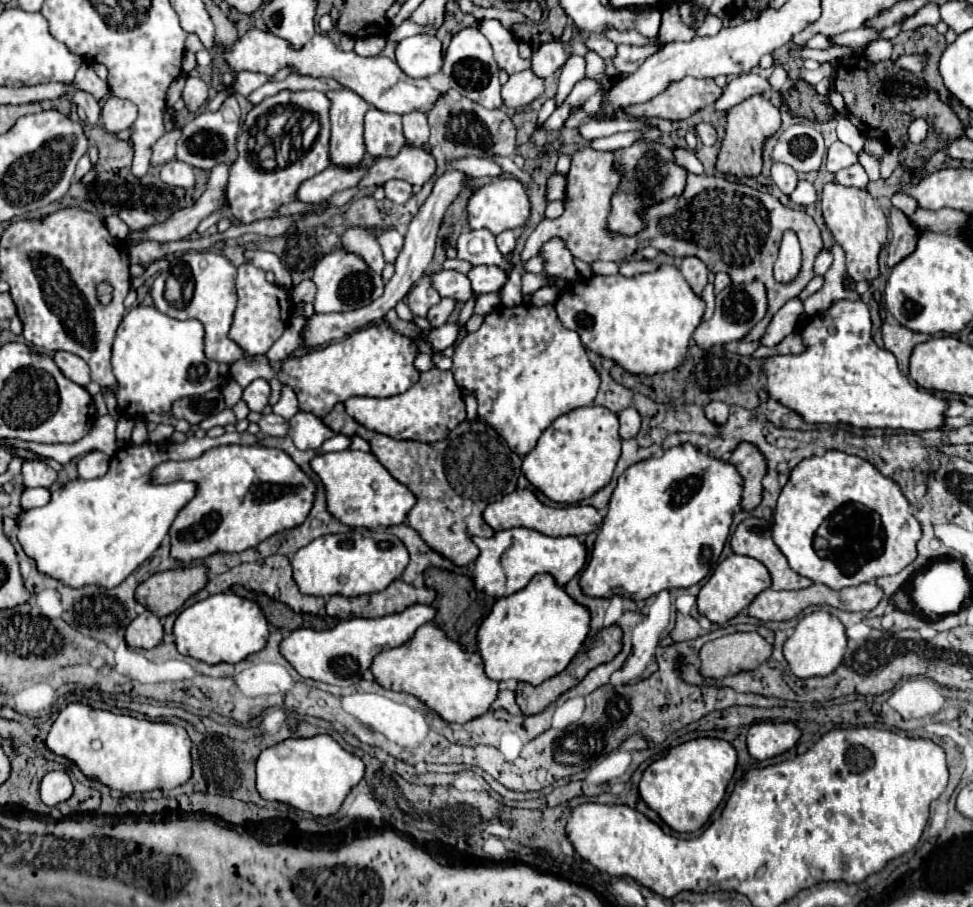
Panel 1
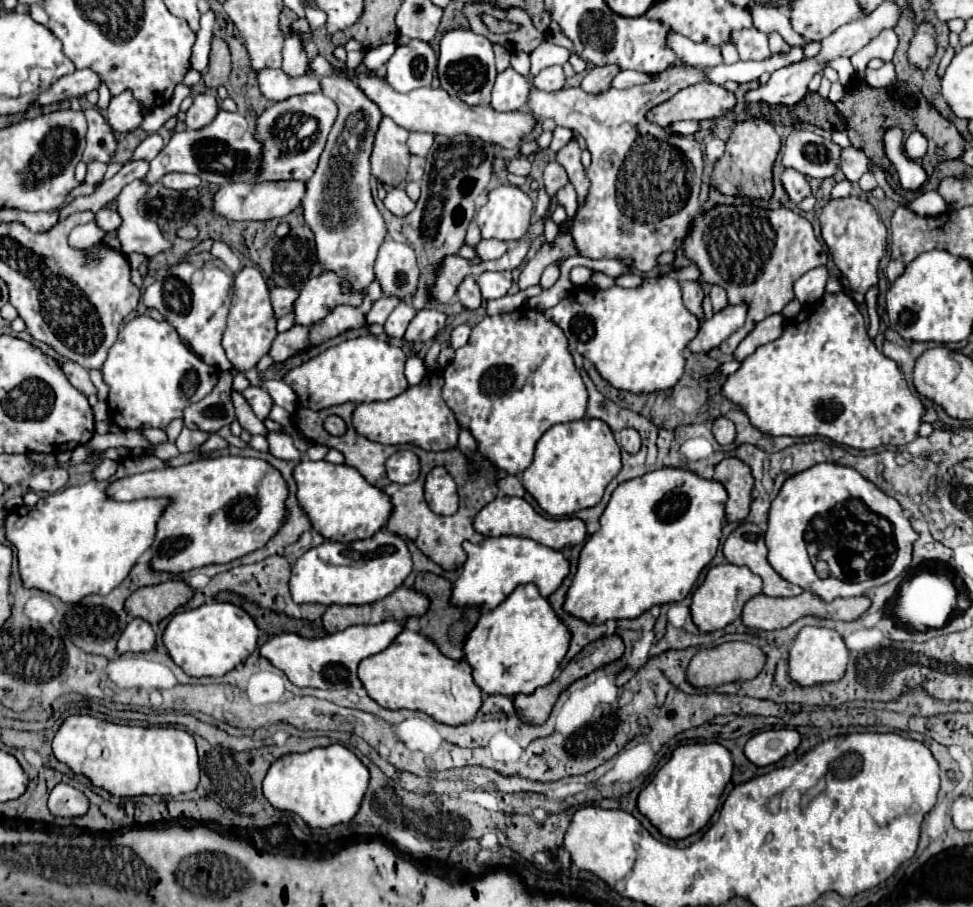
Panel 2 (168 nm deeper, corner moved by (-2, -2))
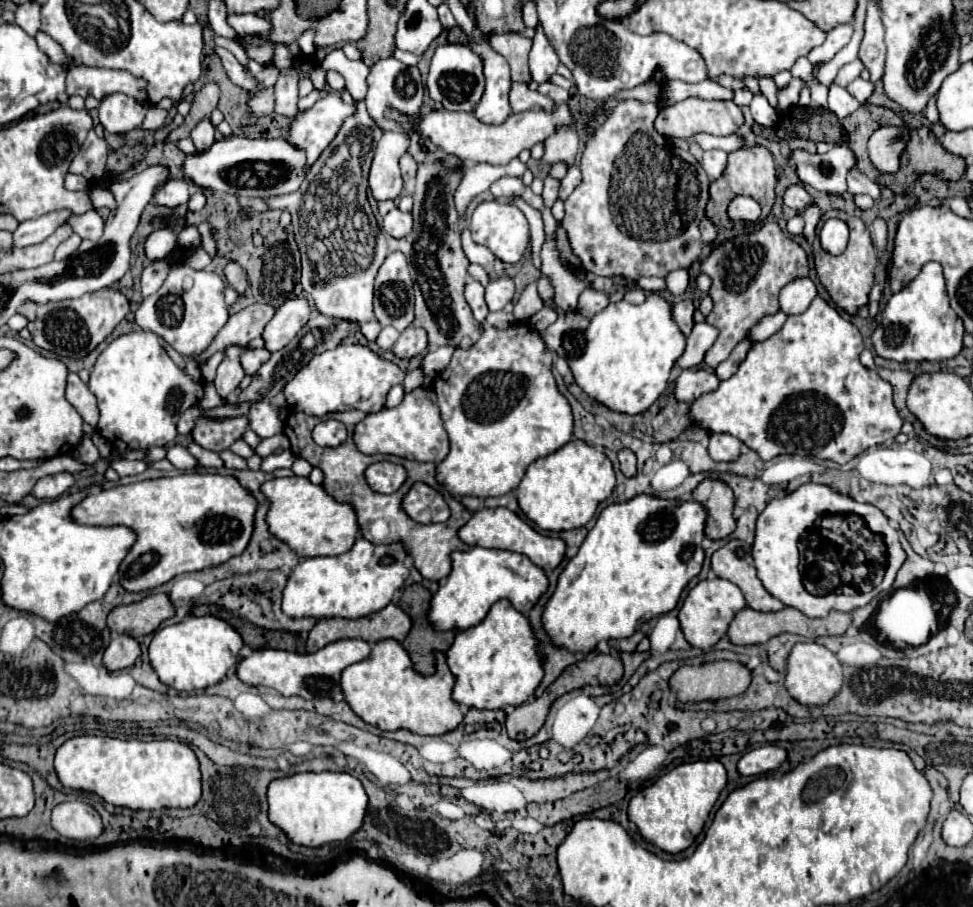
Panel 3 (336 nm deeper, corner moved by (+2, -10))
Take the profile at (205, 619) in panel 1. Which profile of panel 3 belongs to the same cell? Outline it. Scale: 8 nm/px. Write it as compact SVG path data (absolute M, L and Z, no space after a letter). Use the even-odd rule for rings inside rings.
M187 616L183 622L173 624L173 626L165 626L153 636L153 640L149 644L149 660L151 660L151 666L155 668L155 672L163 684L167 684L175 690L191 692L191 690L201 690L201 688L207 688L207 686L221 682L227 676L229 668L233 668L237 664L241 648L243 648L241 634L225 620L215 618L215 616Z

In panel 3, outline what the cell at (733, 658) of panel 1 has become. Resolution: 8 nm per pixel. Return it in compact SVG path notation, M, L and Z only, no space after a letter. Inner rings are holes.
M717 660L707 662L701 666L681 666L669 680L671 690L677 694L677 700L681 702L701 702L701 700L717 700L717 698L729 698L743 694L747 686L751 684L751 670L743 666L741 662L731 660Z

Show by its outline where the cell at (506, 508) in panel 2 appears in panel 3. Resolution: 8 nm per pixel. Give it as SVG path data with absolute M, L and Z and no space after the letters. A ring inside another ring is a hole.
M483 508L473 514L473 518L461 528L459 538L469 546L481 546L481 548L499 548L499 550L511 550L519 552L531 558L533 564L541 566L545 572L555 570L561 560L565 558L567 544L561 538L543 536L537 530L533 530L525 520L521 520L515 512L509 508Z

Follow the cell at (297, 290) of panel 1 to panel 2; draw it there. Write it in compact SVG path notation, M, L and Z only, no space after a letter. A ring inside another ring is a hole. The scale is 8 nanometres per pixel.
M269 288L269 298L273 302L273 312L277 318L283 318L293 310L293 302L297 298L297 290L293 288Z

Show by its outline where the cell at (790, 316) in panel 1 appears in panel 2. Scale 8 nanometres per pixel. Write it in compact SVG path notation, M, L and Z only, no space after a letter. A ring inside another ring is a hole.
M773 314L773 316L765 318L747 334L747 338L741 342L741 346L737 346L737 350L733 352L733 358L745 360L749 354L755 352L757 346L777 340L783 334L783 326L785 326L785 320L781 314Z

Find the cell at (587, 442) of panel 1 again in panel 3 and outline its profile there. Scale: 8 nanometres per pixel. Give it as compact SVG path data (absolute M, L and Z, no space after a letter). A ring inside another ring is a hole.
M571 440L555 452L537 458L515 488L519 508L541 530L571 530L585 526L599 502L603 502L615 488L615 472L611 460L583 440Z

